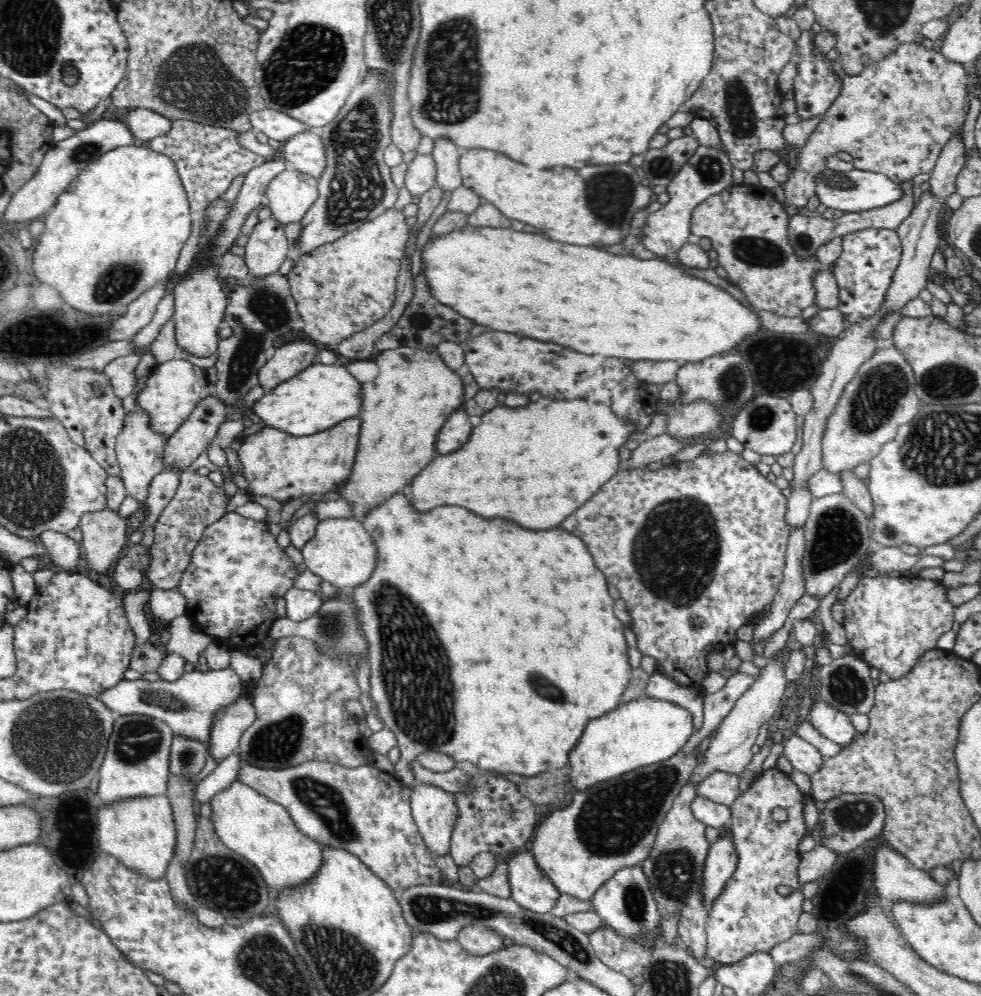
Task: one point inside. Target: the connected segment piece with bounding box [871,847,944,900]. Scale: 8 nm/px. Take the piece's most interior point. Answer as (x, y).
(896, 876)

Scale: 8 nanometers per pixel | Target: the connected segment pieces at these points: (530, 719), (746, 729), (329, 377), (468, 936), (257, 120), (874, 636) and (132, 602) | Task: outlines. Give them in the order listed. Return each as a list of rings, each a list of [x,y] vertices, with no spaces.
[[[402,492],[392,493],[384,501],[368,509],[360,523],[376,543],[376,564],[369,577],[358,584],[360,588],[354,592],[354,602],[359,609],[359,620],[362,620],[364,636],[370,644],[368,658],[370,658],[372,674],[369,678],[371,686],[369,694],[376,706],[376,716],[396,735],[397,746],[401,753],[400,760],[392,770],[402,783],[411,786],[415,781],[415,776],[410,772],[409,762],[414,761],[418,754],[439,749],[451,756],[458,764],[466,761],[485,771],[494,770],[497,774],[516,774],[530,778],[536,774],[548,774],[552,770],[560,770],[560,766],[565,764],[565,750],[580,737],[585,722],[592,717],[601,716],[602,713],[622,703],[620,696],[626,684],[630,682],[628,643],[624,637],[624,628],[627,624],[622,623],[614,615],[615,601],[608,594],[606,578],[601,574],[580,537],[574,536],[562,527],[524,530],[516,524],[512,526],[512,522],[508,520],[490,522],[466,508],[458,508],[454,505],[436,505],[427,511],[420,511],[404,497]]]
[[[780,650],[777,655],[767,660],[766,666],[759,670],[759,676],[752,686],[740,696],[734,708],[728,712],[728,716],[720,722],[715,737],[705,750],[703,762],[698,764],[691,776],[691,783],[694,787],[700,786],[700,782],[714,770],[721,770],[721,772],[738,777],[742,774],[742,770],[750,764],[754,756],[752,748],[760,736],[760,728],[774,718],[774,714],[779,710],[780,700],[786,692],[786,686],[791,685],[784,675],[784,660],[787,654],[784,650]]]
[[[341,364],[310,365],[288,380],[278,381],[270,390],[272,392],[254,406],[254,414],[284,435],[312,436],[322,429],[332,428],[345,417],[359,417],[361,412],[361,384]]]
[[[476,924],[460,928],[457,943],[468,953],[480,957],[500,950],[505,944],[496,931]]]
[[[270,107],[256,110],[256,112],[252,111],[248,117],[250,117],[250,123],[255,132],[263,132],[268,138],[281,143],[288,140],[293,133],[309,128],[288,114]]]
[[[919,576],[861,577],[845,597],[844,630],[853,654],[875,668],[876,672],[886,672],[894,680],[904,676],[924,652],[936,649],[938,638],[944,632],[952,630],[952,624],[954,624],[955,607],[946,597],[946,586],[942,582],[922,579]]]
[[[142,588],[142,590],[132,590],[132,592],[125,593],[123,606],[128,622],[135,634],[135,642],[146,644],[146,642],[150,642],[150,636],[156,631],[147,614],[150,592]]]

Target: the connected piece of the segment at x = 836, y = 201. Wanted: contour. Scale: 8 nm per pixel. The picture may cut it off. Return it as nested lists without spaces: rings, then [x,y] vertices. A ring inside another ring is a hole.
[[[854,167],[854,170],[846,170],[846,172],[831,169],[822,172],[813,182],[813,194],[818,198],[819,204],[824,204],[827,208],[836,208],[843,212],[864,212],[864,210],[880,208],[889,201],[897,200],[901,192],[897,188],[897,183],[890,180],[888,176]]]

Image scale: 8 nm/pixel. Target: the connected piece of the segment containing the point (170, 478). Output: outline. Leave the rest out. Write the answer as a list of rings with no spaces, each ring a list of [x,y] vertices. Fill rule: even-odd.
[[[163,471],[161,474],[152,476],[152,482],[148,486],[148,496],[146,496],[146,514],[141,520],[141,525],[128,535],[128,542],[139,543],[146,528],[154,527],[160,512],[176,494],[180,486],[178,474],[172,471]]]

